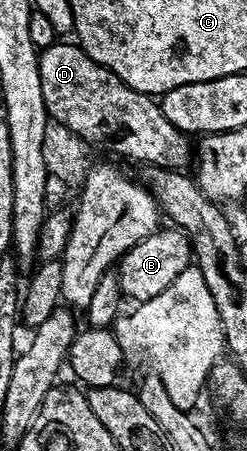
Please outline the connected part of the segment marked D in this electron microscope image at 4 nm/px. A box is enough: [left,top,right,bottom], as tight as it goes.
[38,43,192,171]

